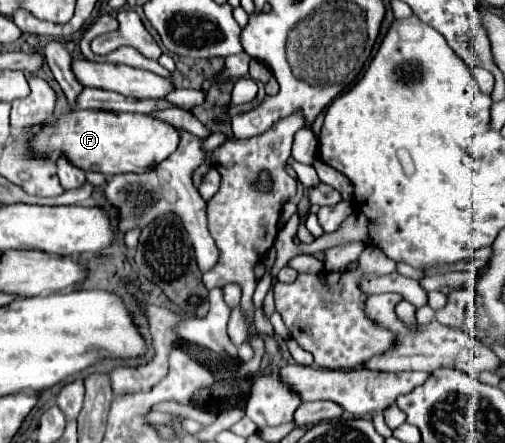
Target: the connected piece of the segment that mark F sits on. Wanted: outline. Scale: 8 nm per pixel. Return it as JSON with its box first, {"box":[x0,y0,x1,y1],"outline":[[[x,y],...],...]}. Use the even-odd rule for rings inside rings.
{"box":[31,109,179,177],"outline":[[[77,109],[73,115],[53,115],[49,125],[31,139],[31,147],[39,155],[51,155],[55,149],[65,151],[71,163],[83,171],[99,171],[107,177],[119,173],[145,173],[167,159],[179,145],[179,131],[151,115],[141,113],[109,113],[97,109]]]}

